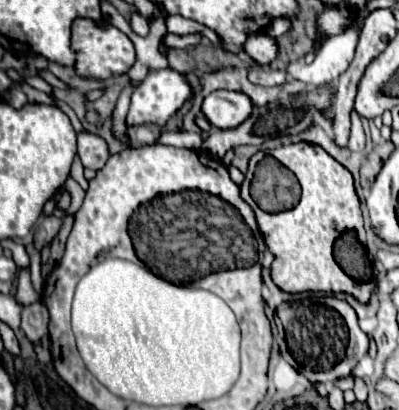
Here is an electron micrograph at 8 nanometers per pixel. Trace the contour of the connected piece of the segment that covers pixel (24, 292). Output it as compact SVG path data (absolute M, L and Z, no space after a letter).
M24 267L18 275L18 293L16 293L16 299L22 303L22 305L30 305L34 301L40 301L40 297L34 293L32 285L30 285L30 269Z

